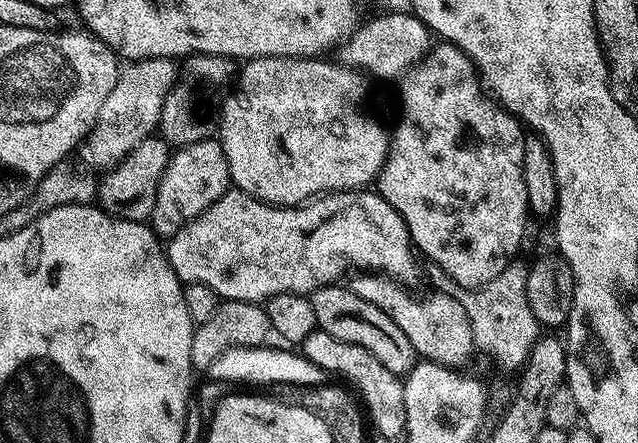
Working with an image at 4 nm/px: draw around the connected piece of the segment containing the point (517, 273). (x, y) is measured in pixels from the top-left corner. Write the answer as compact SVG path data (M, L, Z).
M512 263L497 275L487 285L475 289L475 297L463 297L461 283L454 281L441 267L428 264L427 277L432 281L438 292L449 295L465 307L465 315L469 315L469 327L473 331L476 350L481 354L488 353L503 369L522 370L527 364L527 357L533 351L536 341L541 336L541 326L534 317L529 307L529 299L526 297L526 281L528 266L526 264Z

